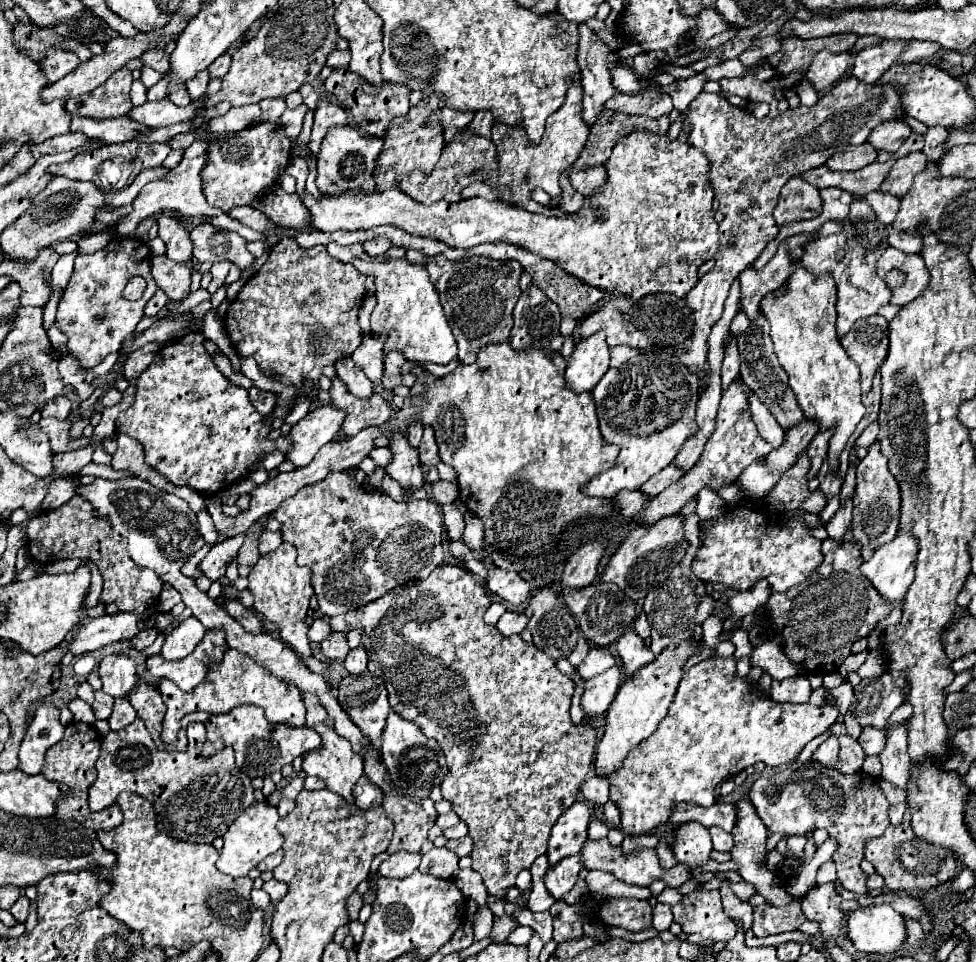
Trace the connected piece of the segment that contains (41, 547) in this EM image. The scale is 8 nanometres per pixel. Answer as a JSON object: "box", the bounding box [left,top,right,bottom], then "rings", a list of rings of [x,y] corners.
{"box":[27,496,163,614],"rings":[[[73,496],[67,504],[35,516],[27,526],[27,540],[29,556],[39,564],[49,564],[63,558],[89,558],[95,562],[103,576],[101,602],[115,602],[119,610],[135,610],[141,614],[153,612],[155,598],[163,588],[163,580],[153,570],[139,568],[131,560],[123,536],[119,536],[111,524],[107,524],[107,518],[95,516],[91,504],[81,500],[81,496]]]}

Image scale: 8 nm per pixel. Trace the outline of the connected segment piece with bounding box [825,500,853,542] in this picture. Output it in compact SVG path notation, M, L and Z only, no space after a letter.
M847 500L845 504L841 504L841 508L835 512L835 516L831 518L831 522L825 526L827 528L827 534L829 538L841 542L845 538L845 532L851 524L851 510L853 510L853 504L851 500Z

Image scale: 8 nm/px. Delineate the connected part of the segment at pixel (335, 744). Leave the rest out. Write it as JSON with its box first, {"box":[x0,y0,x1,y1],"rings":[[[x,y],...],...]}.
{"box":[303,724,363,804],"rings":[[[319,724],[315,726],[315,730],[321,734],[323,738],[323,744],[319,750],[311,752],[305,756],[303,760],[303,770],[307,776],[317,776],[321,780],[325,780],[325,788],[331,790],[331,792],[337,792],[339,796],[343,796],[347,800],[347,804],[355,804],[353,800],[353,786],[357,784],[357,780],[363,776],[363,758],[357,756],[351,748],[351,744],[341,738],[331,726],[325,726],[325,724]]]}

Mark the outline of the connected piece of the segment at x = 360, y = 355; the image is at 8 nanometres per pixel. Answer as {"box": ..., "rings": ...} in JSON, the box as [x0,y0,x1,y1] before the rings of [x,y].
{"box":[351,334,383,388],"rings":[[[365,334],[363,342],[351,354],[351,358],[355,360],[355,364],[359,364],[359,368],[363,368],[365,376],[373,382],[373,386],[379,388],[383,378],[383,340]]]}

